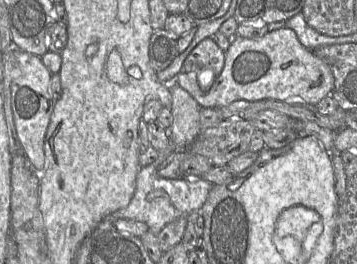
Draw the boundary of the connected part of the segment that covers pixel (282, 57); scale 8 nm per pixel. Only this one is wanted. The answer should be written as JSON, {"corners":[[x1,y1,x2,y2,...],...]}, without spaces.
{"corners":[[287,27,268,31,263,37,247,39,234,36,225,52,225,65,215,77,210,89,203,91,198,76,201,73,181,71,175,77,177,85,188,92,202,108,221,108,237,100,302,99,316,105,331,95,334,76,329,66,312,50,304,47,296,33]]}

